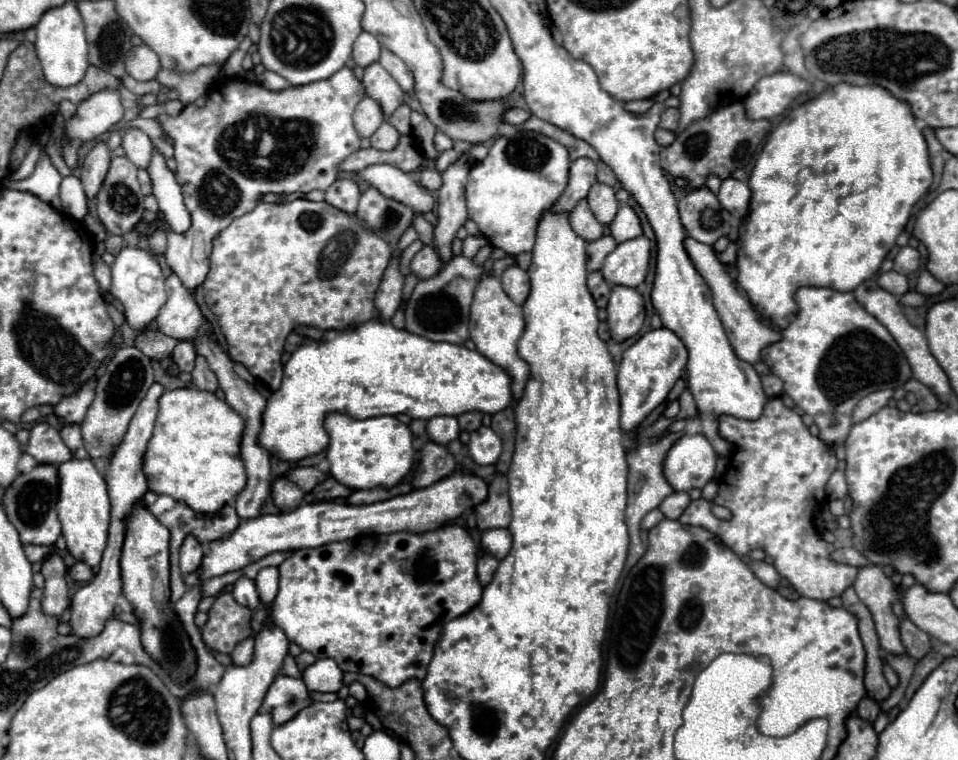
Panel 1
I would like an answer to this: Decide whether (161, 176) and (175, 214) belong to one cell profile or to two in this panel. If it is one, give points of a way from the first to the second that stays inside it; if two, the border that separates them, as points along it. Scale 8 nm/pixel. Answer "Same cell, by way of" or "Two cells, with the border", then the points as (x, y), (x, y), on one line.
Same cell, by way of (170, 195)

